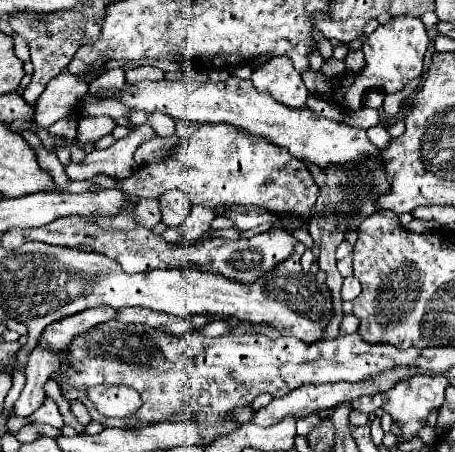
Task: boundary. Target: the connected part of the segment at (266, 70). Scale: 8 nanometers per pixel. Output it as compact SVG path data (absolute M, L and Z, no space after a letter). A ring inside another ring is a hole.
M278 56L264 62L258 70L254 70L252 82L258 92L268 92L274 100L288 108L306 108L308 88L290 58Z

